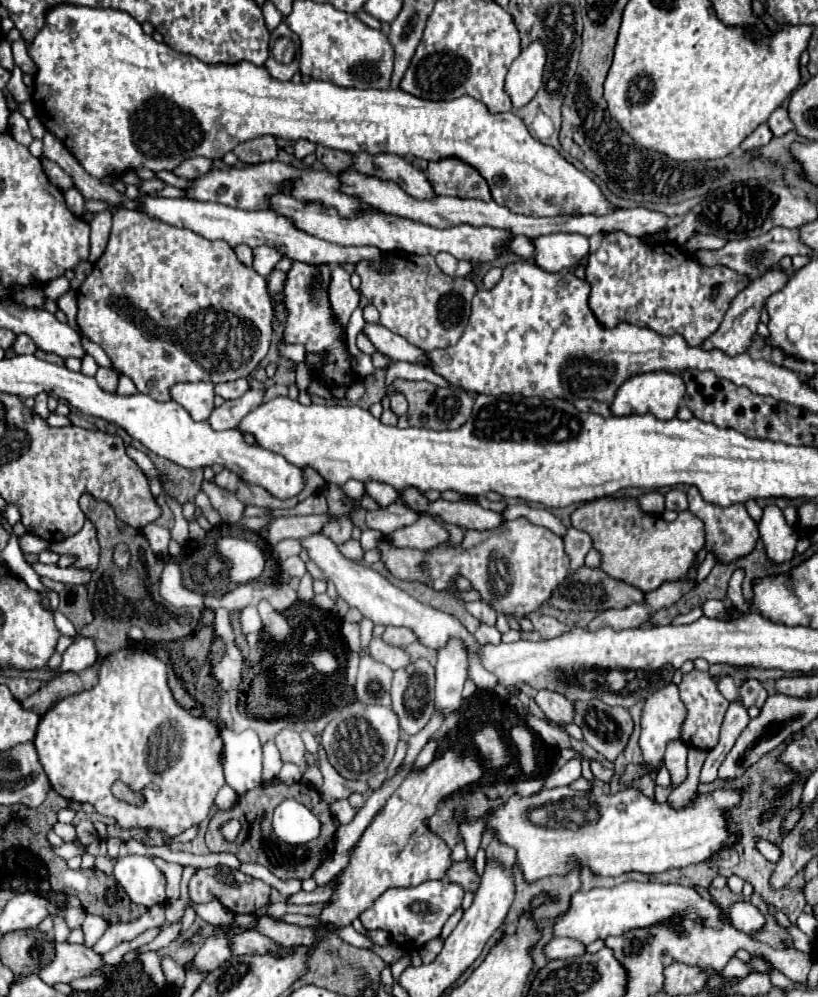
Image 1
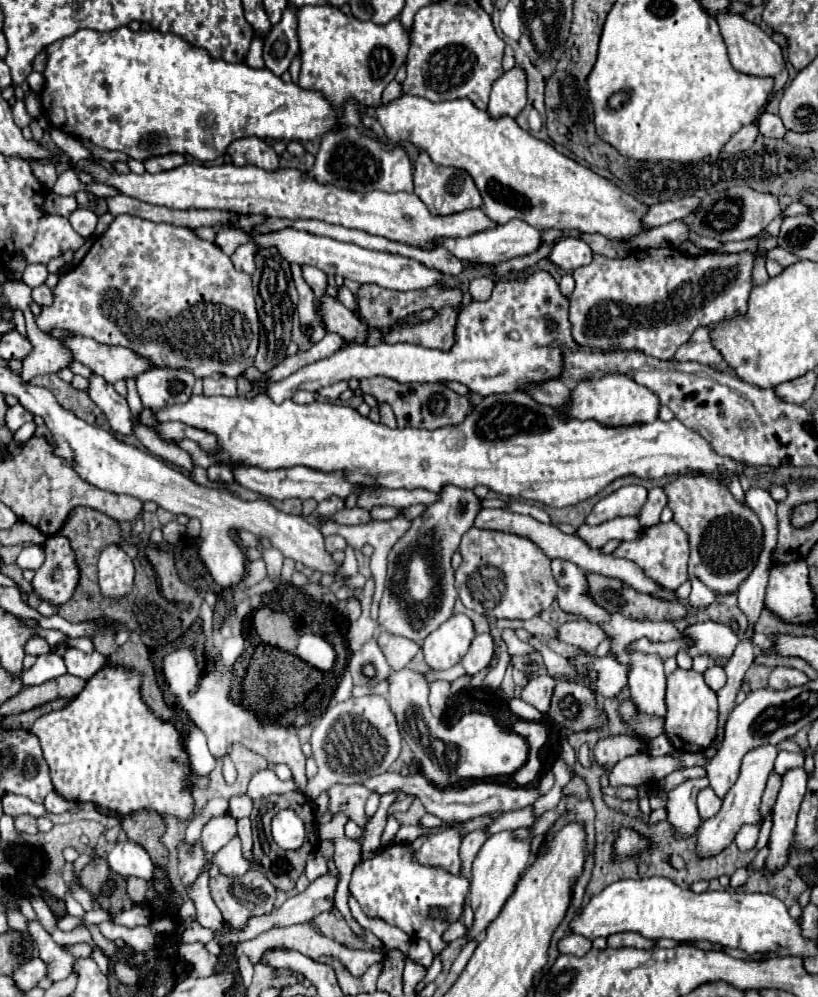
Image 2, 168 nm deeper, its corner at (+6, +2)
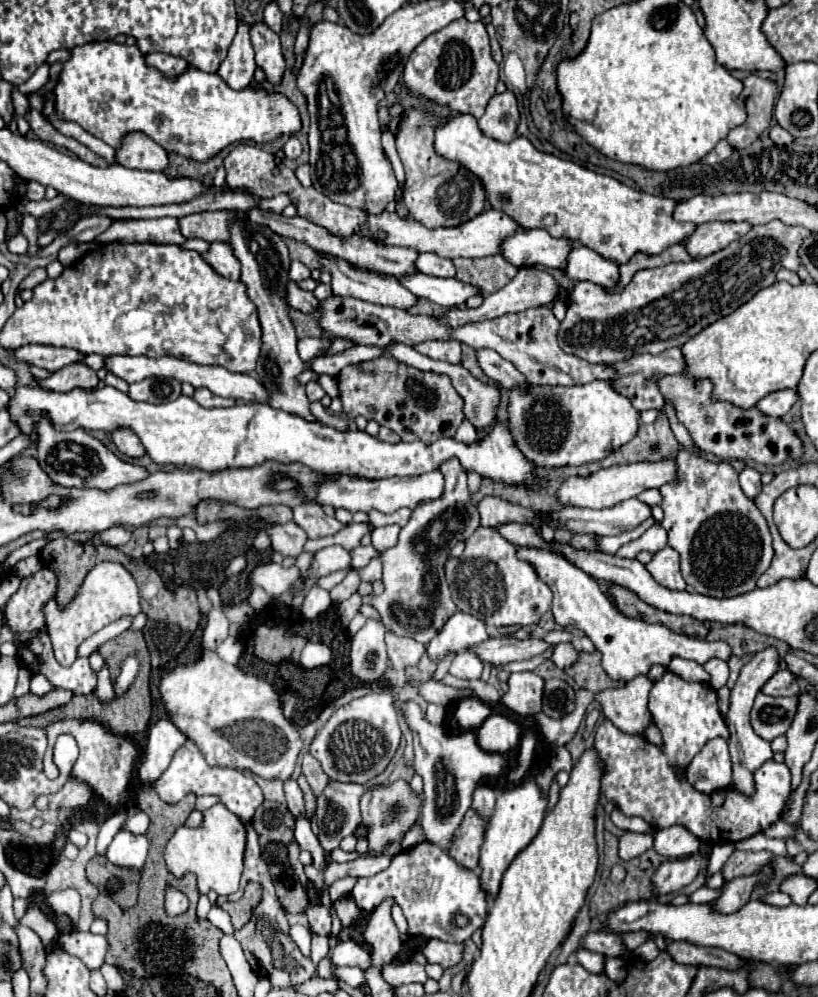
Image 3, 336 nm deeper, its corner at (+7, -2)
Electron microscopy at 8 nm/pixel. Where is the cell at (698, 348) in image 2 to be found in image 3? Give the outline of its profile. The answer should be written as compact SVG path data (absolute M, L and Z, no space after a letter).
M670 348L670 350L660 352L656 356L654 354L638 354L638 356L632 356L630 360L614 362L614 364L610 364L610 368L616 372L616 376L612 380L608 380L610 386L618 394L626 396L638 412L650 410L650 408L662 410L664 396L662 396L662 392L658 388L658 380L662 376L666 376L666 374L678 374L678 372L682 372L682 352L680 352L680 348Z

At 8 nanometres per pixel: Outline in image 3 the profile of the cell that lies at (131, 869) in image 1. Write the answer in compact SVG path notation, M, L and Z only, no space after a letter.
M118 830L114 840L106 850L106 858L122 868L142 868L148 856L146 836L132 834L128 830Z

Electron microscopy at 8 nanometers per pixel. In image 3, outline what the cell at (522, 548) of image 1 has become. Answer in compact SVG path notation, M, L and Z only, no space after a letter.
M478 528L468 540L466 544L472 544L468 548L464 548L460 558L450 556L444 564L444 572L446 572L446 580L450 586L450 594L454 604L458 606L458 610L478 616L480 620L484 620L488 626L528 626L528 624L536 624L540 620L542 614L548 612L550 602L552 602L552 592L546 584L542 584L534 572L534 568L522 560L516 558L516 550L514 546L500 536L498 530L494 528Z

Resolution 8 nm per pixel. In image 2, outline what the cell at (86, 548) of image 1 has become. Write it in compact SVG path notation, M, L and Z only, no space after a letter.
M49 536L43 550L47 558L31 580L33 590L53 606L65 604L73 596L81 576L75 550L67 536Z

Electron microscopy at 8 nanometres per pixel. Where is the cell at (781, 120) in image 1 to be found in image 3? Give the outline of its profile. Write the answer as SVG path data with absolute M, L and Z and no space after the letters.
M772 126L770 128L770 138L772 138L772 142L776 144L776 146L788 146L788 144L792 144L794 142L794 136L790 136L790 132L786 132L782 126Z

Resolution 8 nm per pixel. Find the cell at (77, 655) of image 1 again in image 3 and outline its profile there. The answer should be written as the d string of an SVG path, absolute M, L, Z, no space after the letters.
M32 676L32 682L30 682L30 692L34 696L46 696L50 692L50 682L44 678L44 676Z

